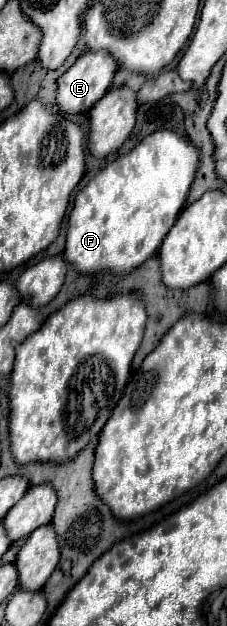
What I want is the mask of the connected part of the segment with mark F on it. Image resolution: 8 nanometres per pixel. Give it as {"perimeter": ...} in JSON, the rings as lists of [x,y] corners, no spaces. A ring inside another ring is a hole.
{"perimeter":[[[172,130],[148,134],[128,154],[112,160],[74,198],[64,258],[80,274],[128,274],[154,256],[186,204],[198,168],[198,150]]]}

